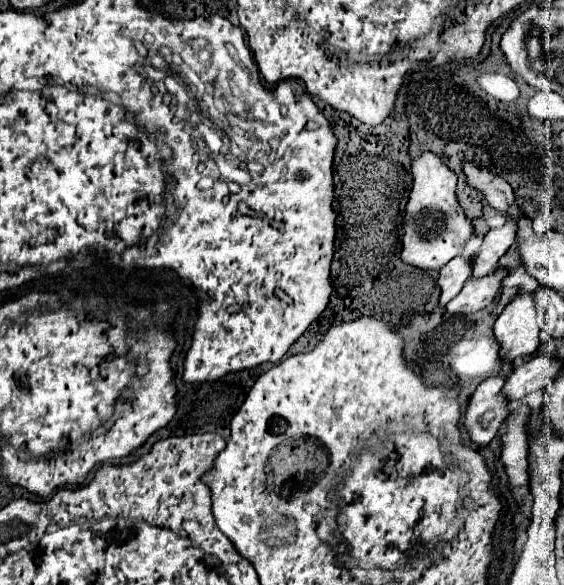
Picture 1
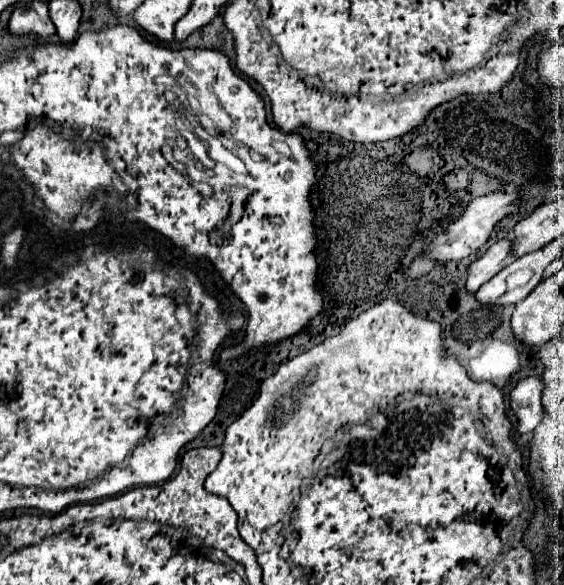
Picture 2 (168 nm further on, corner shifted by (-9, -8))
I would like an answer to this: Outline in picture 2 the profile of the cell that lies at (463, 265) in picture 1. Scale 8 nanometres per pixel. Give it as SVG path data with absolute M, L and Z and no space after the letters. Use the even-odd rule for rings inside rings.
M502 238L496 244L492 244L482 258L470 264L468 280L466 280L466 286L470 288L470 292L478 292L478 288L484 282L494 278L506 266L506 260L512 256L512 246L514 242L510 238Z

